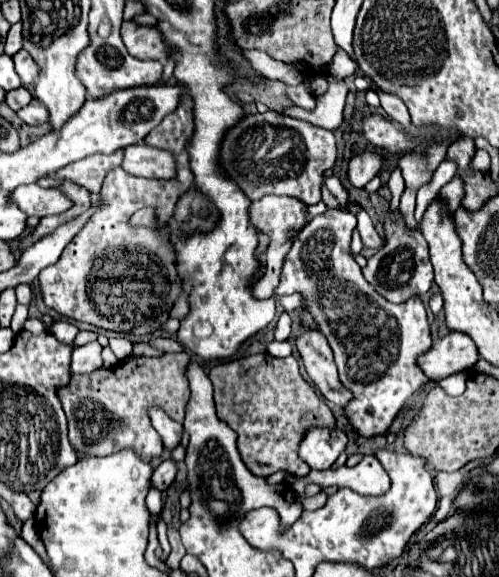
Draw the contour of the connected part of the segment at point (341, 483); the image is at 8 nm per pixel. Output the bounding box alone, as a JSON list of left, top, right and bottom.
[292,455,390,497]

